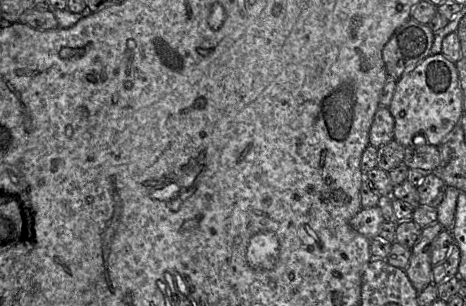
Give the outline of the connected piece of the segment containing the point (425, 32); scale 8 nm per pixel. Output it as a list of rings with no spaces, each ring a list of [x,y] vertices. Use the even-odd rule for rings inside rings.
[[[412,17],[405,21],[382,49],[387,74],[398,80],[410,68],[431,55],[433,39],[434,32],[427,24]]]

